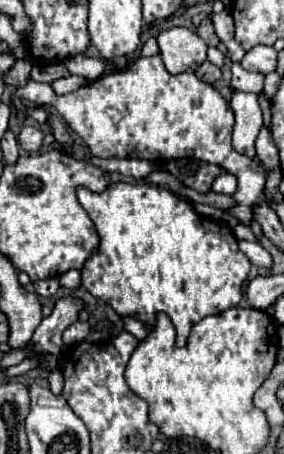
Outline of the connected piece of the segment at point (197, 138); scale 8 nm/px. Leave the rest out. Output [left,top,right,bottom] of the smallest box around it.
[19,56,267,224]

